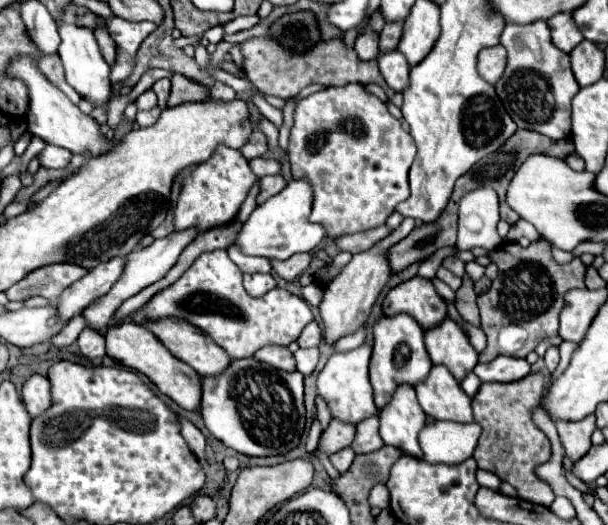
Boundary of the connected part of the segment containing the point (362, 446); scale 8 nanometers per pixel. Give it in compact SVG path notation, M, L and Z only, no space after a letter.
M373 414L371 418L365 418L357 424L357 434L355 440L351 442L351 448L357 454L367 454L367 452L375 452L383 446L383 440L379 436L379 418L377 414Z

